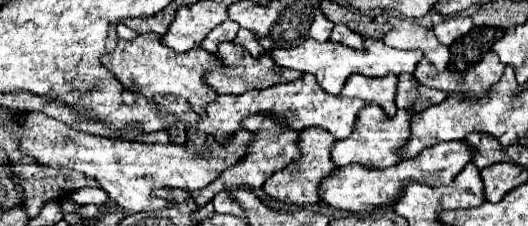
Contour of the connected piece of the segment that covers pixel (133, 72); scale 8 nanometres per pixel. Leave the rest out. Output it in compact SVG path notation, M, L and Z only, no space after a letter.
M157 33L139 35L135 41L119 41L115 53L103 57L103 65L107 65L107 69L121 83L129 85L133 81L135 91L139 91L141 95L147 95L149 99L167 97L167 95L183 97L193 105L193 109L199 115L203 115L205 113L203 109L219 97L219 93L207 83L207 75L217 69L223 69L223 63L219 63L219 59L215 55L207 53L201 47L189 49L185 53L177 53L177 51L165 47Z

